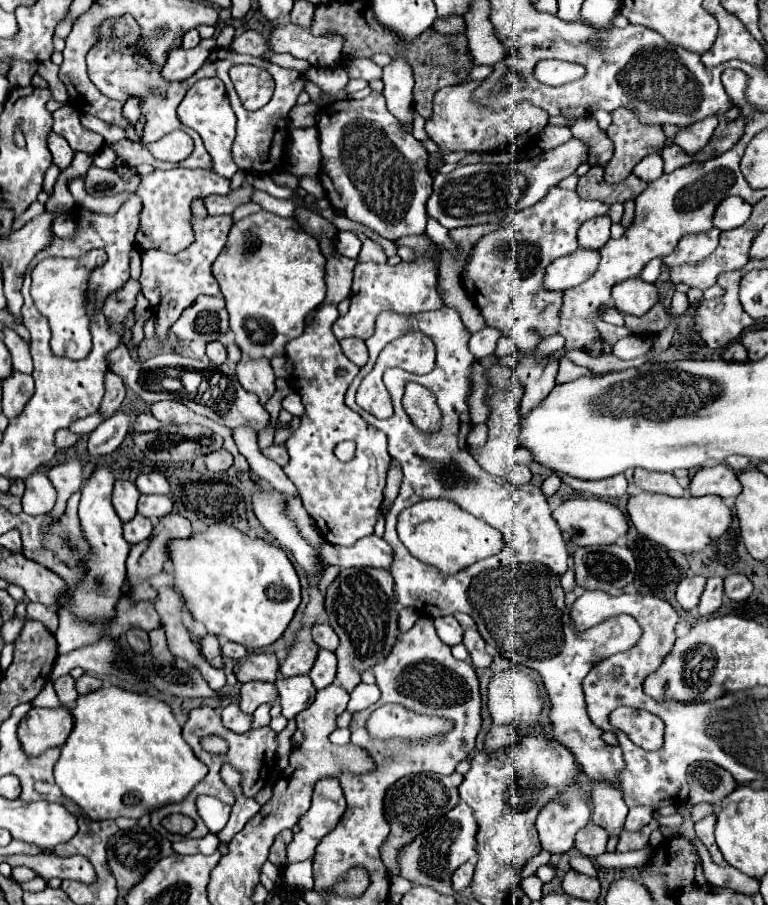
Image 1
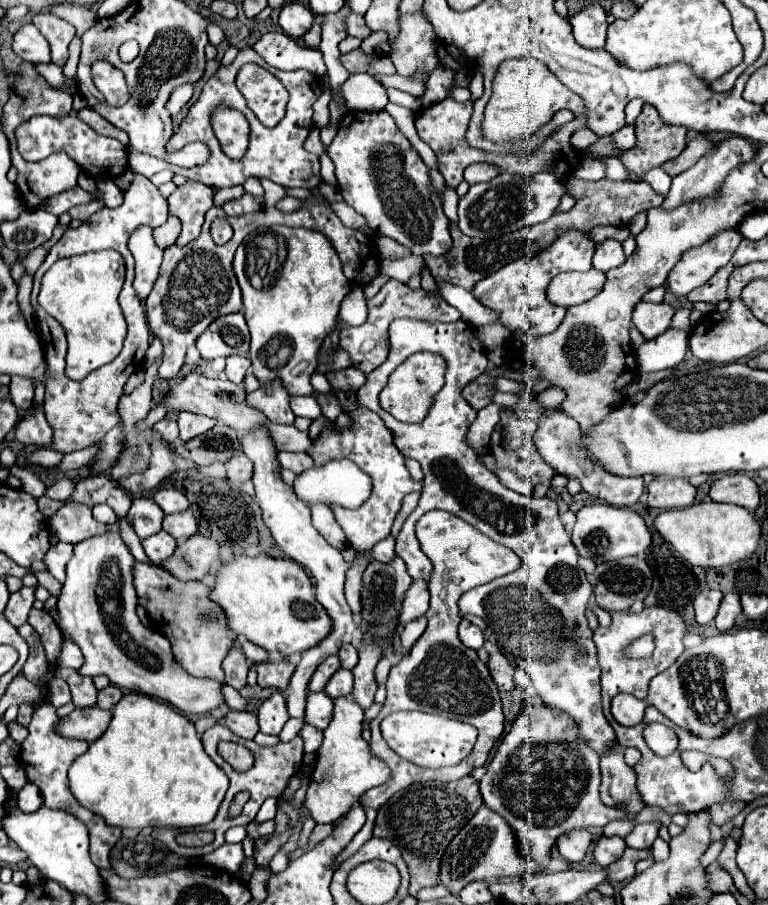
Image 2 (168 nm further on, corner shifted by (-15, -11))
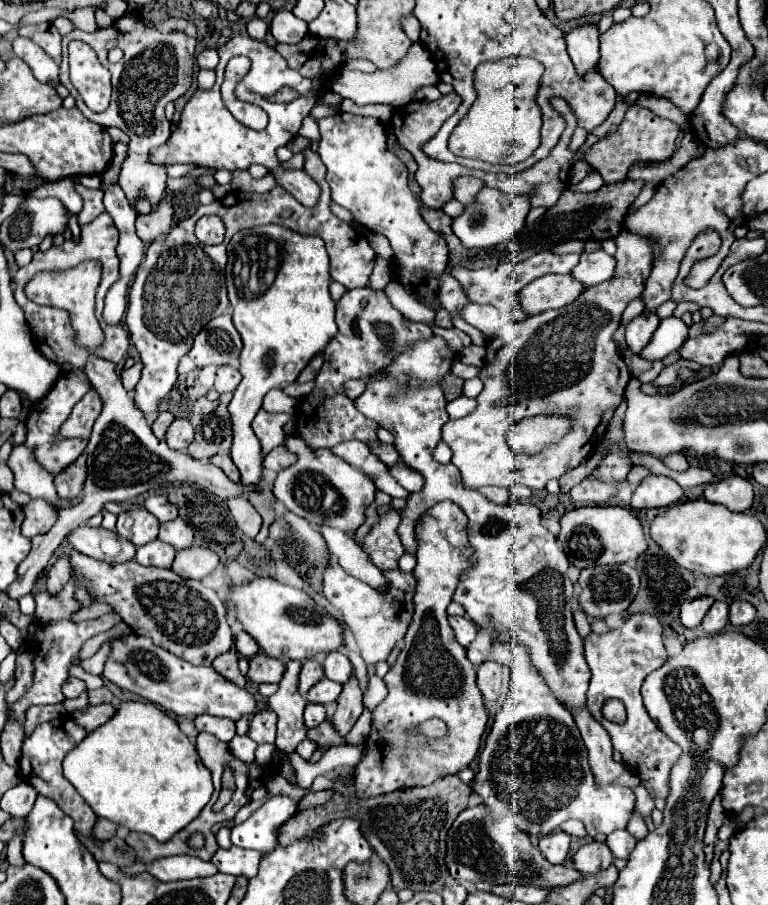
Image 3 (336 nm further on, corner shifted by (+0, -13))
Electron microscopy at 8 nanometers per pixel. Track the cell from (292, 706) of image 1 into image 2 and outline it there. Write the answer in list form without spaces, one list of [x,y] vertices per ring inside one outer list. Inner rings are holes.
[[[323,691],[309,693],[305,721],[315,725],[317,729],[327,729],[331,717],[333,717],[333,699],[329,699]]]

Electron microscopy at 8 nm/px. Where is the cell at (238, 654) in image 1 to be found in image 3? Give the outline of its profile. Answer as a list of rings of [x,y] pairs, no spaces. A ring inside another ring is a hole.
[[[240,631],[240,633],[236,635],[236,639],[234,639],[234,647],[236,647],[238,655],[240,655],[240,657],[246,657],[246,659],[252,659],[252,657],[258,653],[258,645],[256,645],[256,641],[254,641],[248,633],[244,633],[244,631]]]

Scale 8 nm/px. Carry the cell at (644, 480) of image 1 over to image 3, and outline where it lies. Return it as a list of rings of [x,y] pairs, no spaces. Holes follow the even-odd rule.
[[[646,477],[632,495],[632,509],[650,509],[650,507],[670,507],[684,497],[684,489],[668,477]]]

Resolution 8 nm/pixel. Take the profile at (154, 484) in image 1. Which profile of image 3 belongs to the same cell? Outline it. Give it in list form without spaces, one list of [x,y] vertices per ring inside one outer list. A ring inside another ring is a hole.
[[[154,495],[154,497],[148,497],[144,501],[144,507],[160,521],[160,523],[166,523],[166,521],[172,521],[178,517],[178,511],[176,511],[176,505],[172,505],[166,497],[162,495]]]

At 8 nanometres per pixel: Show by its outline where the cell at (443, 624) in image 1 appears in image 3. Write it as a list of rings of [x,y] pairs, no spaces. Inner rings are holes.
[[[450,617],[450,625],[454,629],[454,635],[456,635],[456,641],[462,645],[462,647],[468,647],[474,637],[476,637],[476,627],[472,621],[464,619],[464,617]]]

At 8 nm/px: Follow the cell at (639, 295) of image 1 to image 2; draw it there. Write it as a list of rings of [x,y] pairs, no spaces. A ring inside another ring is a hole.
[[[639,301],[639,305],[633,311],[633,323],[641,331],[641,335],[649,341],[649,339],[655,339],[657,335],[661,335],[669,329],[673,311],[675,309],[671,305],[665,305],[665,303]]]

